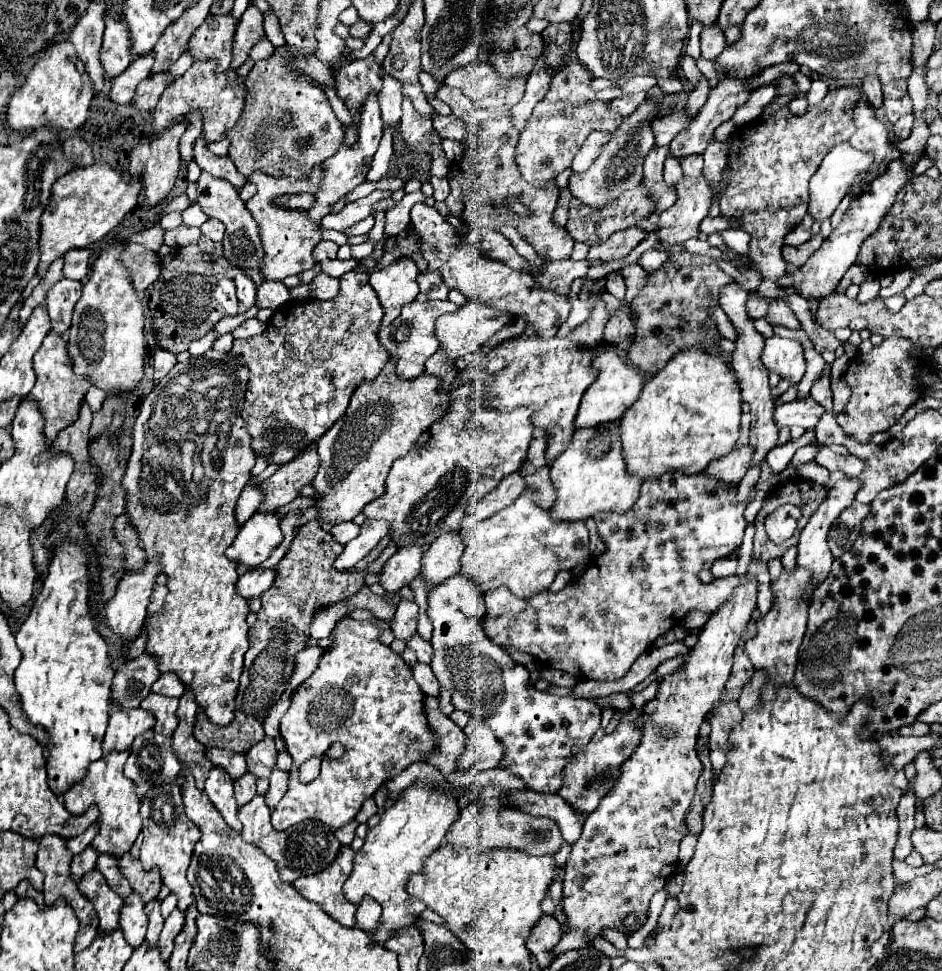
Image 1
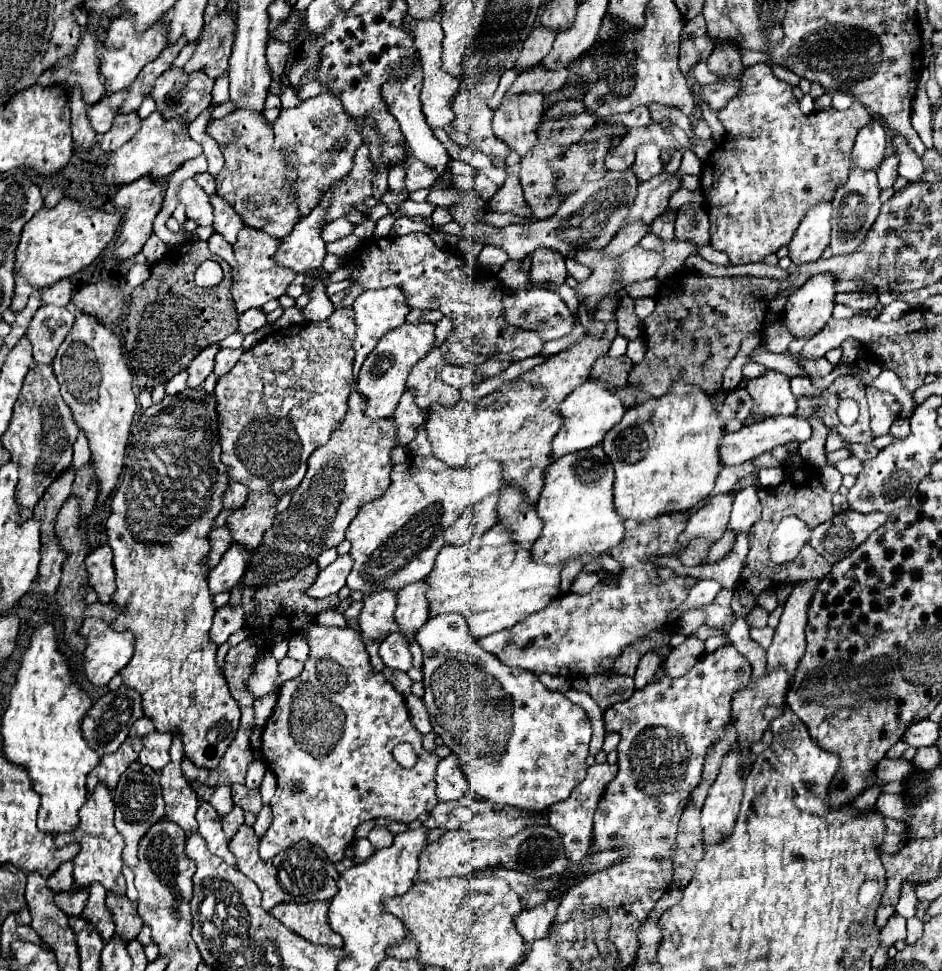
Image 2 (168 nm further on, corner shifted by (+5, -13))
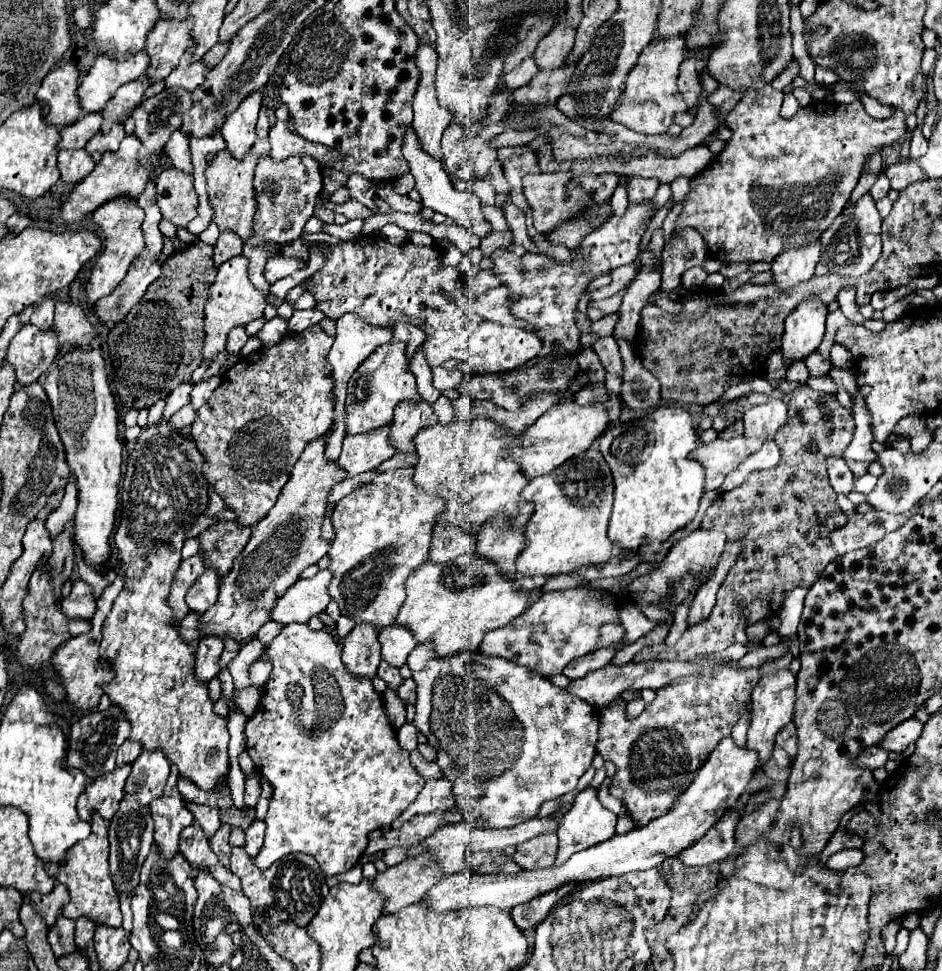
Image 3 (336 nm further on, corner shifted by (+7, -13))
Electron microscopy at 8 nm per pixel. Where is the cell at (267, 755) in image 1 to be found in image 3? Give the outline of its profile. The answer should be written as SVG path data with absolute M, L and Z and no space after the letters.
M229 808L229 810L221 812L221 824L229 824L231 828L243 828L245 830L253 820L255 820L253 808L245 808L245 810Z

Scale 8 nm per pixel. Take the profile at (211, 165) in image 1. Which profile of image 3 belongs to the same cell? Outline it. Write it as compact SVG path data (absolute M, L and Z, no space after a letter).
M221 232L219 242L215 246L213 262L215 266L221 266L223 262L227 262L233 256L239 256L241 252L243 252L243 240L239 240L239 236L235 236L233 232Z

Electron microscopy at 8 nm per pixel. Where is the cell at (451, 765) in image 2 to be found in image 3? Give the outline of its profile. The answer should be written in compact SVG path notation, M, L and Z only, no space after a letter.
M445 778L427 780L427 784L423 786L423 790L415 798L415 802L409 808L405 808L405 812L399 816L399 820L395 820L393 828L399 828L399 824L403 824L403 820L411 820L415 814L445 812L445 810L451 810L453 806L455 806L455 800L453 800L451 786L447 784L447 780Z

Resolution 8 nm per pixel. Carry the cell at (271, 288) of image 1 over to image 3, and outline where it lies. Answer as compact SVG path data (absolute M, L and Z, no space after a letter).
M233 328L231 336L227 338L227 352L241 352L241 348L247 344L245 328Z

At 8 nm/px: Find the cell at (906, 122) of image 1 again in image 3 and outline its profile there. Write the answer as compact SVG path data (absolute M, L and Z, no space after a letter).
M879 174L879 178L877 178L877 182L873 184L873 188L871 188L871 196L873 196L873 200L877 202L877 200L881 200L881 198L885 198L887 196L887 192L889 192L889 182L885 180L885 176L883 174Z

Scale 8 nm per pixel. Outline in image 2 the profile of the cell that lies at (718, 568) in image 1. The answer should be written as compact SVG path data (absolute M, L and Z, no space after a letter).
M699 580L699 582L691 588L691 592L689 592L685 604L681 606L681 610L689 610L689 608L695 608L695 606L713 602L713 598L721 592L721 588L723 588L723 586L721 586L719 582L715 582L715 580Z

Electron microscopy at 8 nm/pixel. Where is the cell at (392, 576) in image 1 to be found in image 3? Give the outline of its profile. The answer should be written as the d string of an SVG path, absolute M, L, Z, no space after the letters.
M359 624L359 628L353 628L343 642L341 660L349 674L373 680L381 662L377 632L371 632L367 624Z

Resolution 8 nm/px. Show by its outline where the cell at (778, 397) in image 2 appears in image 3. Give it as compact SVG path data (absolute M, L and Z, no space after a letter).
M769 398L765 404L759 404L745 412L743 424L745 424L745 436L747 438L759 438L773 440L779 428L783 428L787 422L787 406L783 400Z

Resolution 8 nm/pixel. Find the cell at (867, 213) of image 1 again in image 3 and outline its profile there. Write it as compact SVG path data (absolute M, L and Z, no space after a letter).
M815 298L801 302L799 308L795 308L787 316L781 344L785 364L803 360L819 348L825 334L825 318L827 318L827 306L819 304L819 300Z

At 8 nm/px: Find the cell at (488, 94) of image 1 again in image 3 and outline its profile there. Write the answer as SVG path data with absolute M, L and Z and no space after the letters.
M451 124L445 132L443 132L443 140L441 140L441 148L443 148L443 168L451 178L459 178L459 180L479 180L485 178L491 182L491 186L495 188L497 194L509 194L511 186L507 184L507 178L503 176L501 164L497 160L497 152L493 148L487 146L489 140L483 140L479 136L473 136L471 140L463 138L463 128L459 128L459 124Z

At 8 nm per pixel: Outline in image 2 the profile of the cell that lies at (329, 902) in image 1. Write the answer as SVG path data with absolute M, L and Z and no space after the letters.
M281 902L271 910L287 928L293 928L299 936L315 944L341 946L343 938L329 926L329 902L309 902L309 904L287 904Z

